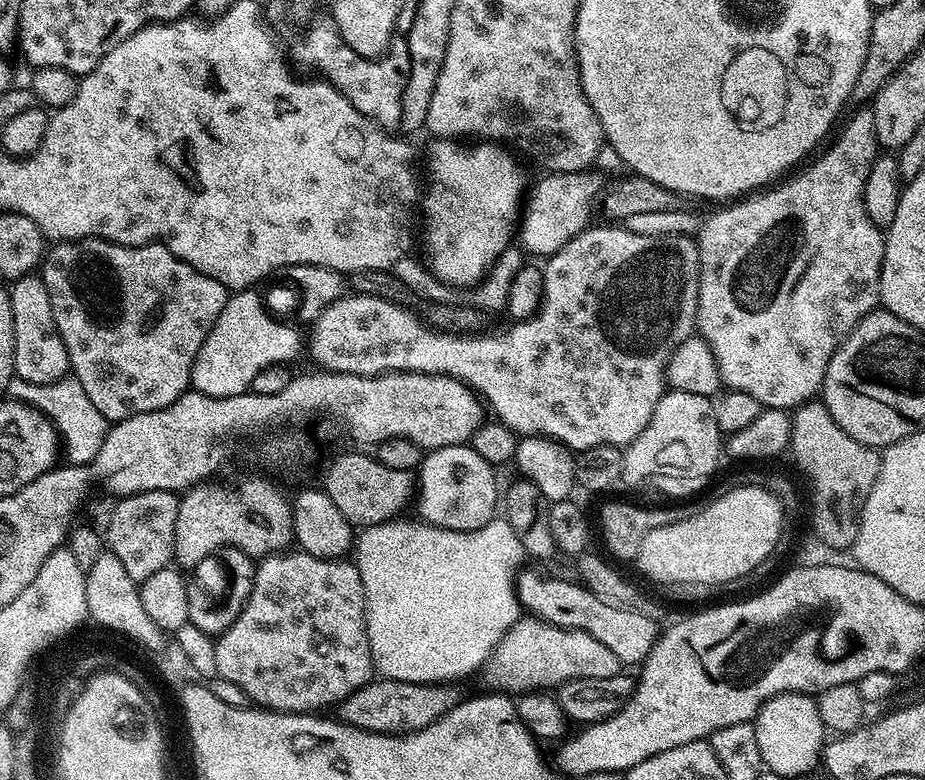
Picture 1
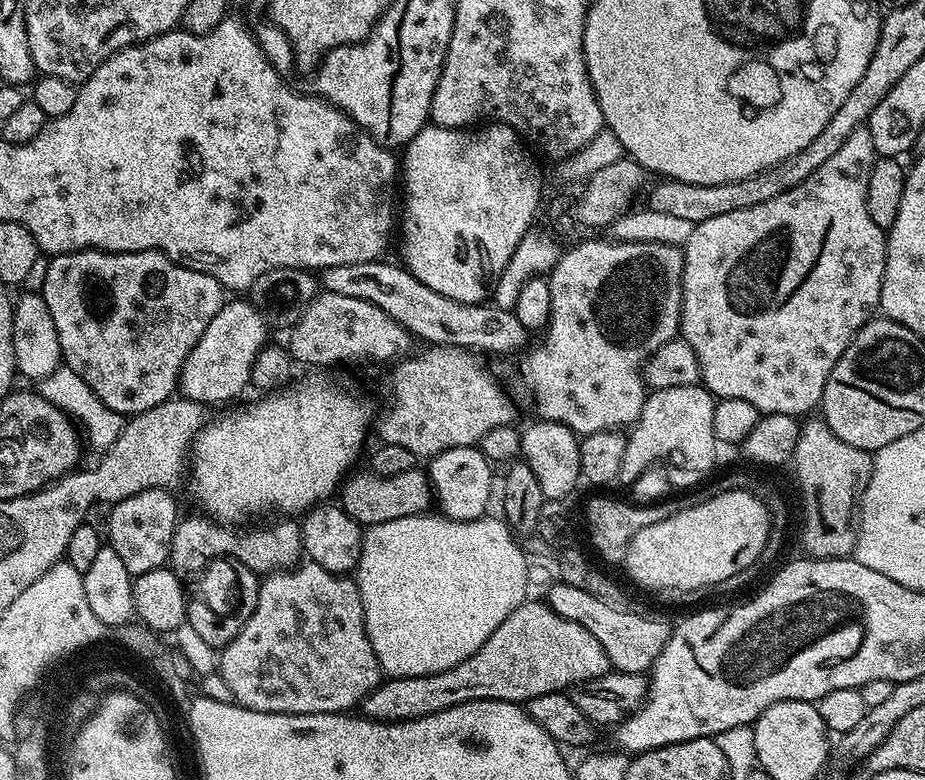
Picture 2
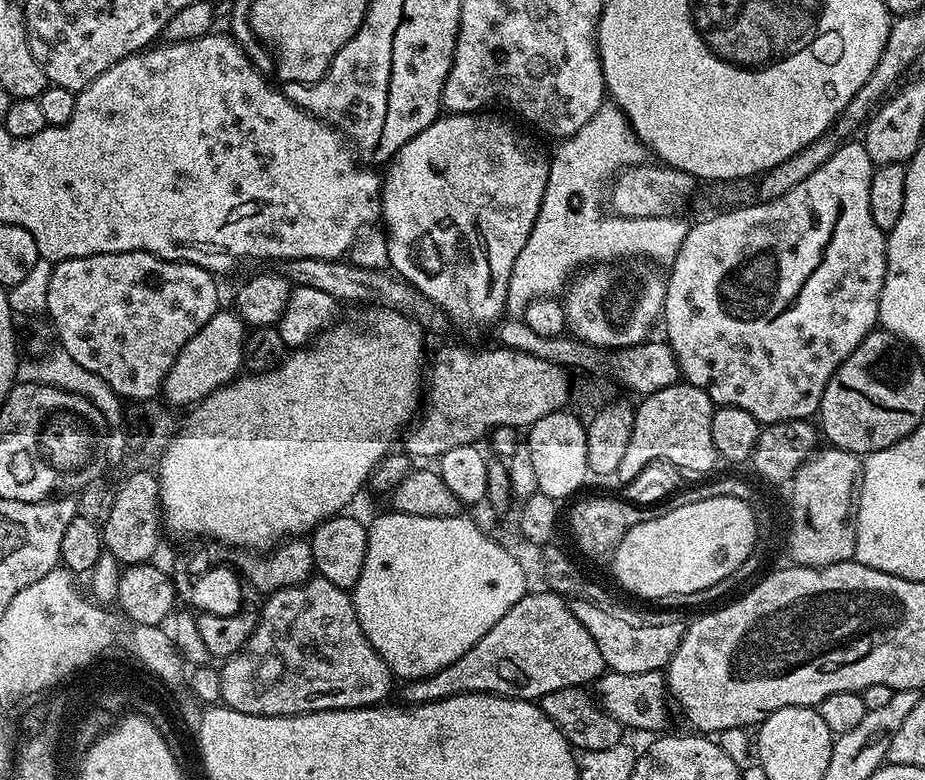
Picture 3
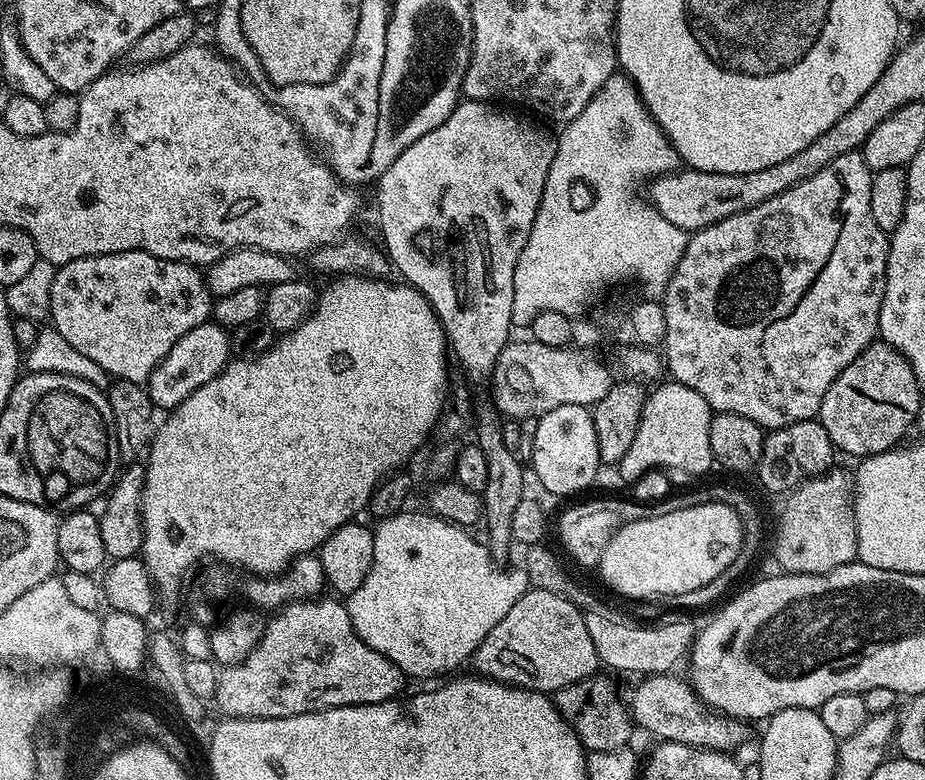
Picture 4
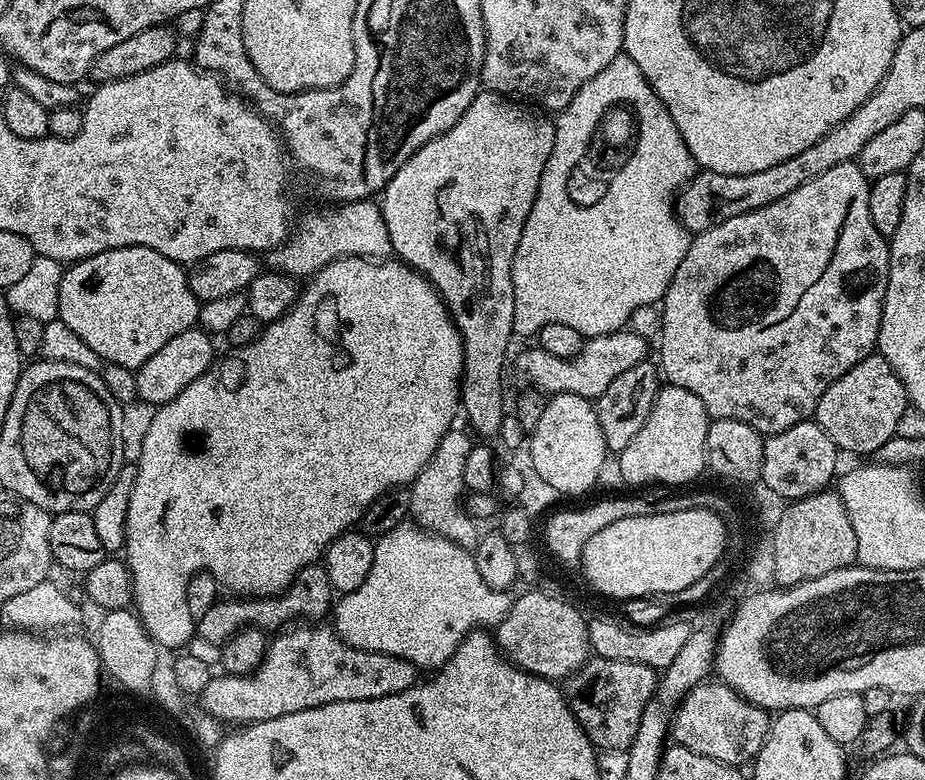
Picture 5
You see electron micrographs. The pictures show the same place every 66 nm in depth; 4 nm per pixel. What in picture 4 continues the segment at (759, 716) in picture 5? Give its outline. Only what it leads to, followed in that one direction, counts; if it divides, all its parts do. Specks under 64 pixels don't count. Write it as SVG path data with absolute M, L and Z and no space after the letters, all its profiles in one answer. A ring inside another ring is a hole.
M657 674L644 676L641 684L632 692L632 700L627 701L628 711L632 713L632 722L637 729L645 728L657 741L682 742L686 746L705 748L715 752L735 753L735 748L748 736L749 725L725 714L713 711L701 703L700 697L693 692L687 679L679 680L676 674Z

